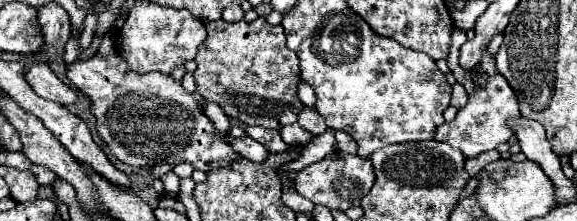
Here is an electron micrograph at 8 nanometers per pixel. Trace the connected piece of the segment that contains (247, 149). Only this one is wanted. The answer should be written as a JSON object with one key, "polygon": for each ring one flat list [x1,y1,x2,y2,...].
{"polygon":[[229,137,229,143,233,145,233,149,235,149,241,157,245,157,245,159,249,159,249,161,263,163,263,161,267,161,267,157,269,157,269,151,267,151,261,143,257,143,255,139,251,139,251,137,245,137,245,139,233,139,233,137]]}

